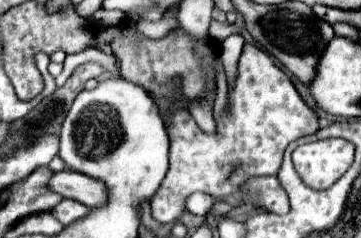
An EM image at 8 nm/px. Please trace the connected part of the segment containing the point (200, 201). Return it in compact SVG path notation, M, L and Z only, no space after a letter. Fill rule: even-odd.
M194 193L186 201L186 209L192 210L193 214L199 213L199 215L205 216L216 203L218 201L208 196L208 194Z

